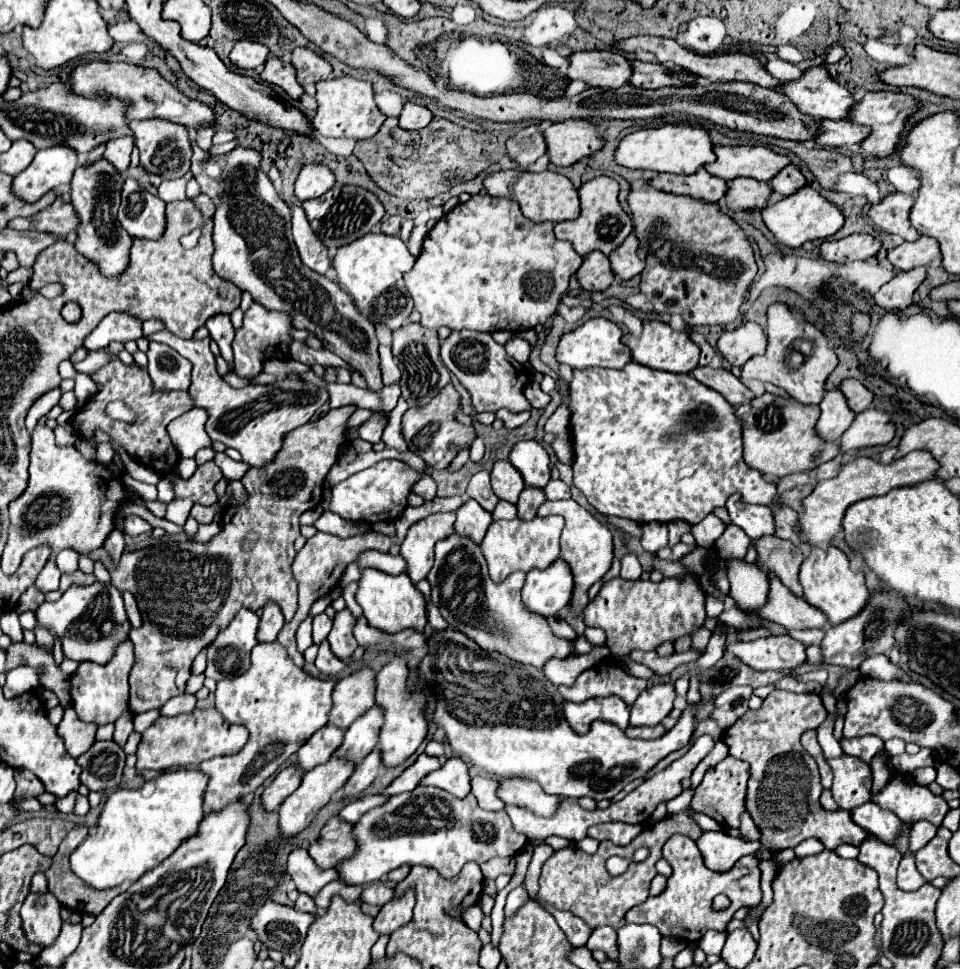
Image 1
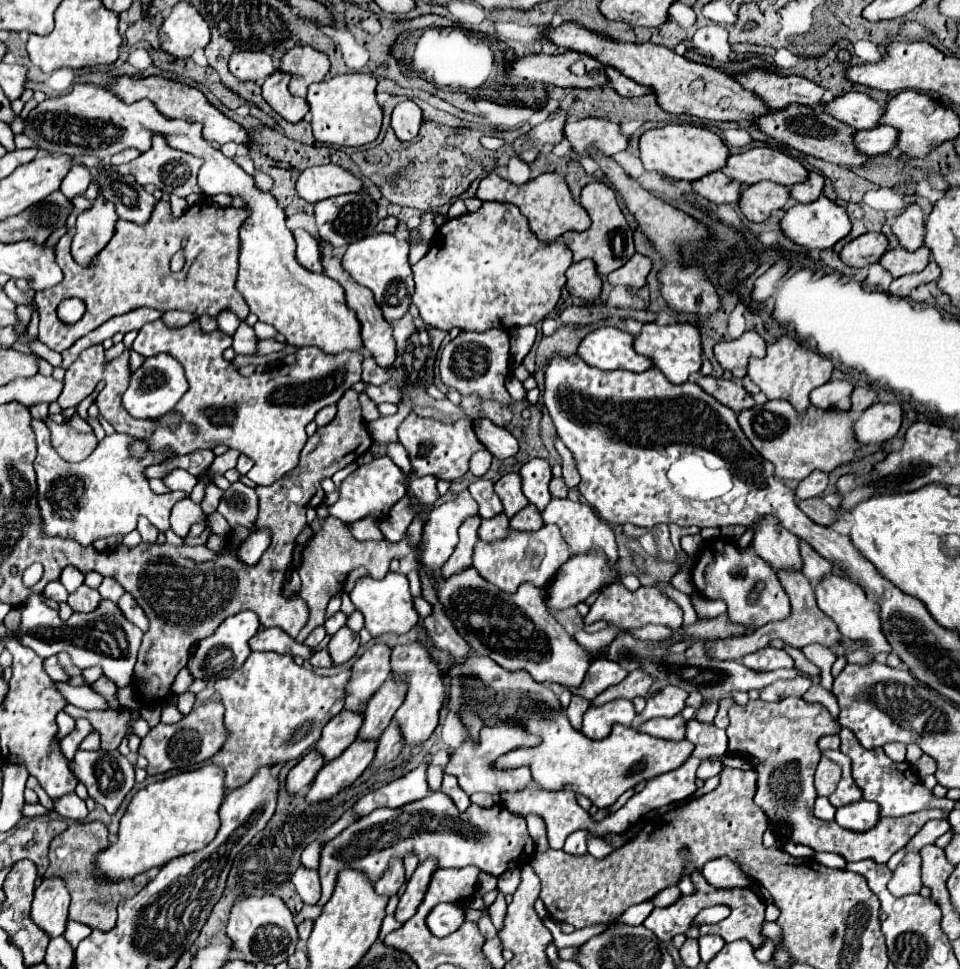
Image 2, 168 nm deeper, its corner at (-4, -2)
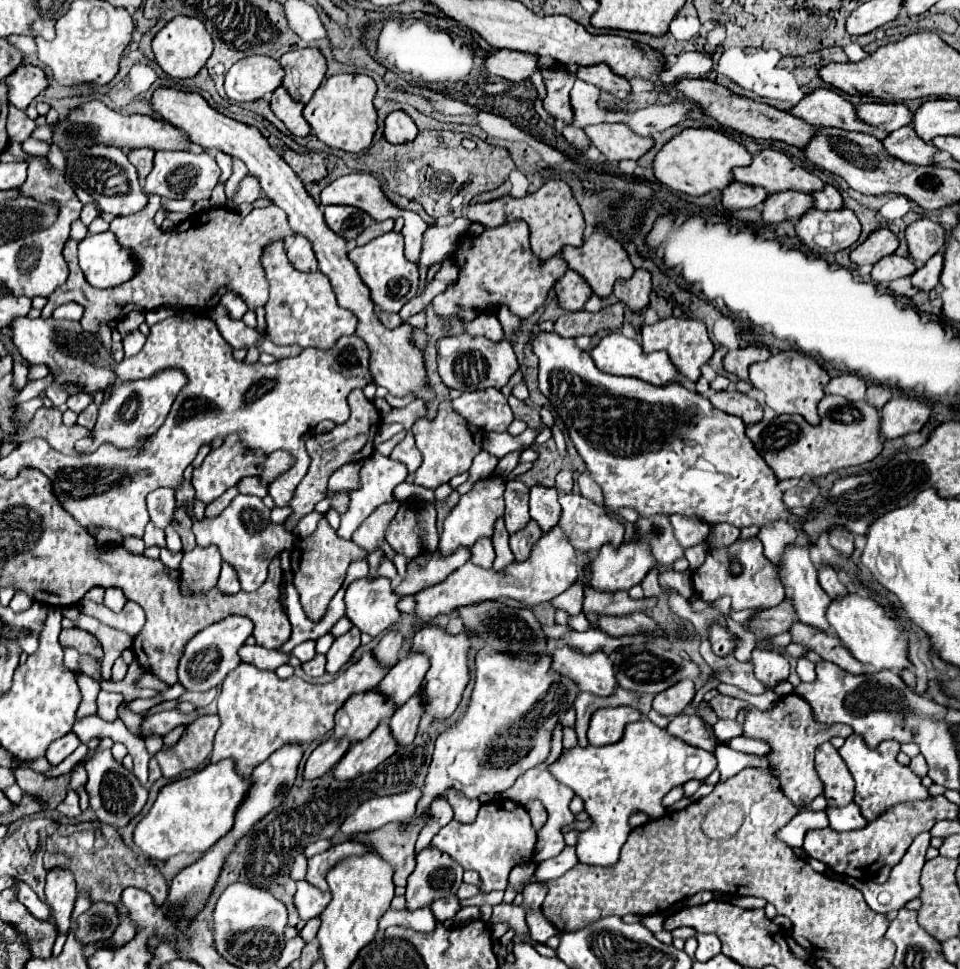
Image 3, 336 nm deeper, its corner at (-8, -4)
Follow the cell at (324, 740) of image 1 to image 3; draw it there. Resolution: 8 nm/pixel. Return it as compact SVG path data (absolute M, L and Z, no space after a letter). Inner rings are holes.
M378 690L350 696L346 704L336 712L334 738L350 738L352 742L364 740L386 718L392 718L394 704L386 700Z

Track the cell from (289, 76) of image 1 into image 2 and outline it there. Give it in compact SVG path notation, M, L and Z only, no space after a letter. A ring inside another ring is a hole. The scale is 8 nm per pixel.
M276 70L262 84L262 96L284 120L300 122L308 112L308 102L304 98L292 96L288 84L290 84L290 74L282 74L280 70Z

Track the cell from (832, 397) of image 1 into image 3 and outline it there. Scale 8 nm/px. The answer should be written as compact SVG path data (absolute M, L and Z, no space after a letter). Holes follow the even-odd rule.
M842 374L826 384L826 394L840 394L848 400L864 400L868 382L856 374Z

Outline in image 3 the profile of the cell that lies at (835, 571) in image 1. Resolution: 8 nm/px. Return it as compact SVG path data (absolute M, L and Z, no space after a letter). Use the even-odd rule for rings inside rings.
M848 594L830 604L826 618L832 624L836 636L852 652L852 656L856 656L856 660L876 666L876 670L888 668L894 672L902 672L912 666L908 660L908 642L900 626L892 618L888 618L884 608L878 606L874 600L860 594Z

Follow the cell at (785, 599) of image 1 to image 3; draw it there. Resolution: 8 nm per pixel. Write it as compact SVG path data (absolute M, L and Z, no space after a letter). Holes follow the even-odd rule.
M758 538L738 540L732 546L710 548L704 564L692 576L698 596L706 602L712 602L720 596L732 598L732 610L746 608L772 608L784 600L784 588L774 576L774 564L768 562L762 554L762 542Z

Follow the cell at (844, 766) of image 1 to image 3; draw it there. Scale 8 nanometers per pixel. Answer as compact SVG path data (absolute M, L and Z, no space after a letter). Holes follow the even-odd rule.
M824 742L816 748L816 772L824 784L828 806L846 806L852 802L854 780L838 750L830 742Z

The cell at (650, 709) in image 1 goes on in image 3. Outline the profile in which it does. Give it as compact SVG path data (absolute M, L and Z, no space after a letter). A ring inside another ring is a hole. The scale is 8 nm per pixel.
M680 680L666 692L660 692L654 698L652 708L664 716L676 716L692 702L694 694L696 694L696 684L692 680Z

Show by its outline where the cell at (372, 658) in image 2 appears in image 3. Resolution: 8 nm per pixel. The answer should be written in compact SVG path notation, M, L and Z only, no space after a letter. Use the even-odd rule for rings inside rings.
M390 630L380 638L378 646L374 648L374 654L378 656L378 660L382 660L382 664L394 666L398 662L398 652L402 648L402 640L404 640L404 636L398 630Z

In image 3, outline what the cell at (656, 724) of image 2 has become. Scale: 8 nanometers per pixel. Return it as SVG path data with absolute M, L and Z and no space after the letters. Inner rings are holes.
M680 714L670 722L666 730L672 736L678 736L680 740L688 742L690 746L698 746L708 752L714 752L714 744L718 744L718 738L714 736L714 732L710 732L698 716Z

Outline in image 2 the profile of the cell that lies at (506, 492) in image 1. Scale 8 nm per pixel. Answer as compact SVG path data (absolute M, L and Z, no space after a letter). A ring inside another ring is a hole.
M510 472L504 474L496 484L494 484L494 492L500 496L502 504L504 504L504 514L508 518L512 518L518 510L522 510L528 500L522 494L522 484L520 484L520 474Z

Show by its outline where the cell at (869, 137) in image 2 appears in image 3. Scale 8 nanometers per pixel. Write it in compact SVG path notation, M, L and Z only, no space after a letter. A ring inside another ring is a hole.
M904 126L892 132L882 144L894 158L900 158L918 166L934 164L934 156L938 152L930 142L924 142L922 138L918 138L912 126Z

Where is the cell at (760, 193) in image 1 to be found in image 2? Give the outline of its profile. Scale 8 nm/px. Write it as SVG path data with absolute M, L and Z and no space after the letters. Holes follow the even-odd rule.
M758 182L742 190L740 210L750 222L764 222L772 210L784 208L790 194L788 188L774 182Z

